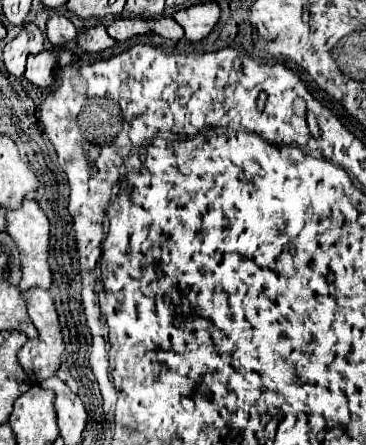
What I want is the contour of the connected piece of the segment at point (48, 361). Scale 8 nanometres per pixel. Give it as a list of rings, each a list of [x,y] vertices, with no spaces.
[[[35,289],[35,293],[25,295],[25,301],[27,301],[29,317],[39,331],[39,337],[29,339],[27,345],[23,345],[23,349],[19,351],[19,363],[35,383],[43,383],[45,379],[53,377],[57,373],[57,369],[61,367],[61,357],[65,351],[65,343],[63,343],[63,335],[61,335],[61,323],[59,323],[59,315],[55,311],[53,299],[47,291]]]

